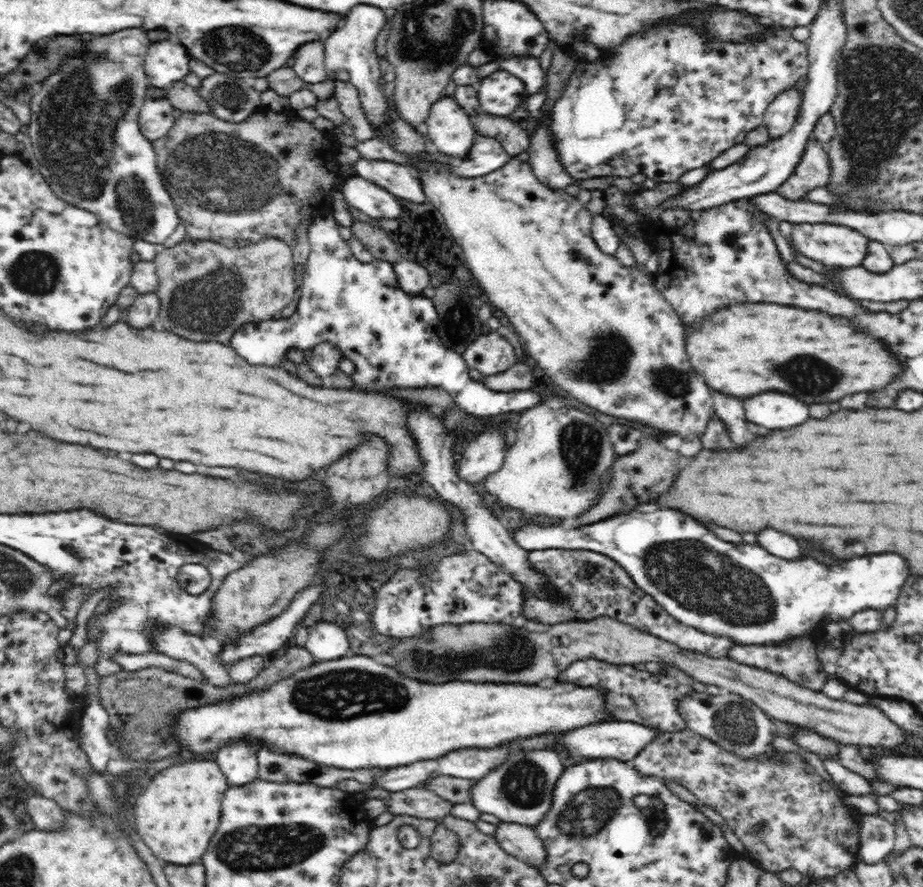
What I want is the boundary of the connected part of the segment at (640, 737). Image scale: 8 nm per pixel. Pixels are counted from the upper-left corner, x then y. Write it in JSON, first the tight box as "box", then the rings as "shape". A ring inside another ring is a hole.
{"box":[558,722,658,761],"shape":[[[602,722],[602,724],[592,724],[592,726],[584,726],[584,728],[576,728],[568,734],[558,734],[558,741],[564,750],[571,754],[570,758],[577,761],[584,756],[588,758],[616,758],[616,760],[632,760],[636,758],[636,754],[640,754],[654,738],[658,736],[656,730],[642,726],[642,724],[634,724],[634,722]]]}

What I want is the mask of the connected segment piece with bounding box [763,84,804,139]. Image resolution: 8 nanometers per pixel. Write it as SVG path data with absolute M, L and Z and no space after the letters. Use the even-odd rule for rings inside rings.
M795 84L792 88L784 90L785 92L766 108L763 124L766 125L766 130L772 139L785 135L796 122L804 91L803 89L796 91L794 87Z

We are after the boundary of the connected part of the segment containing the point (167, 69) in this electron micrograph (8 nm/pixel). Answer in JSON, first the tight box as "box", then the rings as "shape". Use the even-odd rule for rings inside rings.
{"box":[142,38,191,88],"shape":[[[173,38],[151,44],[142,58],[142,67],[154,88],[168,88],[191,72],[188,65],[191,56],[182,43]]]}

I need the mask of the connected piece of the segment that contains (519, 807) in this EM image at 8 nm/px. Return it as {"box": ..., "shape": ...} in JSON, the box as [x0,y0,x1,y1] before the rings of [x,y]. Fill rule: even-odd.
{"box":[470,746,564,826],"shape":[[[552,746],[530,752],[510,752],[504,764],[488,772],[484,778],[472,782],[474,786],[470,788],[470,800],[481,813],[494,814],[501,821],[538,826],[552,808],[552,790],[564,770],[562,760]]]}

